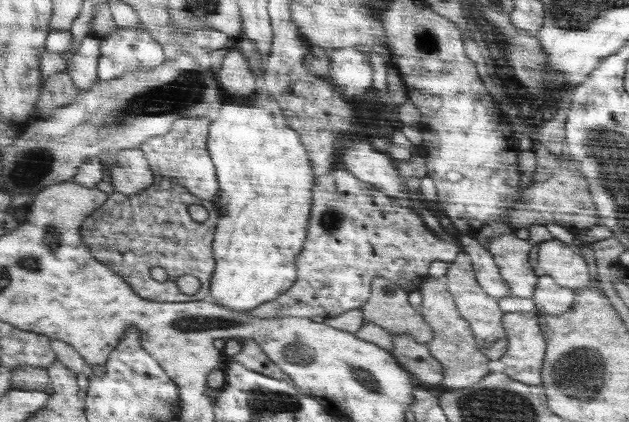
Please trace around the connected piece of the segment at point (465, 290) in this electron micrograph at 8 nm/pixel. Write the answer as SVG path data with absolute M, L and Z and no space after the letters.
M461 251L456 259L450 262L445 278L448 279L448 288L454 296L459 314L471 324L475 339L484 355L493 360L502 358L506 353L506 345L509 345L503 323L504 313L500 310L497 299L490 297L474 279L474 269L470 265L470 257L467 253Z

